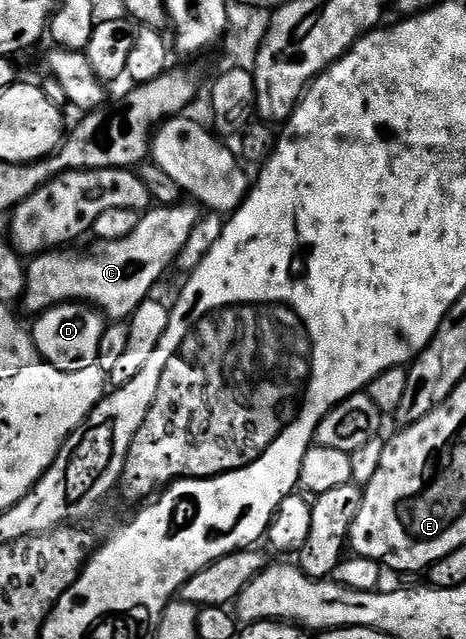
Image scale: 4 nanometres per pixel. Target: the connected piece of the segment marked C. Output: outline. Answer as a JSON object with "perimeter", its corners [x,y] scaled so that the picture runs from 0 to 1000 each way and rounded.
{"perimeter":[[[414,316],[328,322],[273,372],[202,380],[193,394],[99,391],[60,408],[49,477],[69,491],[86,491],[122,476],[172,473],[215,485],[236,502],[275,502],[303,474],[330,462],[328,449],[354,424],[378,415],[425,343],[427,326]]]}

